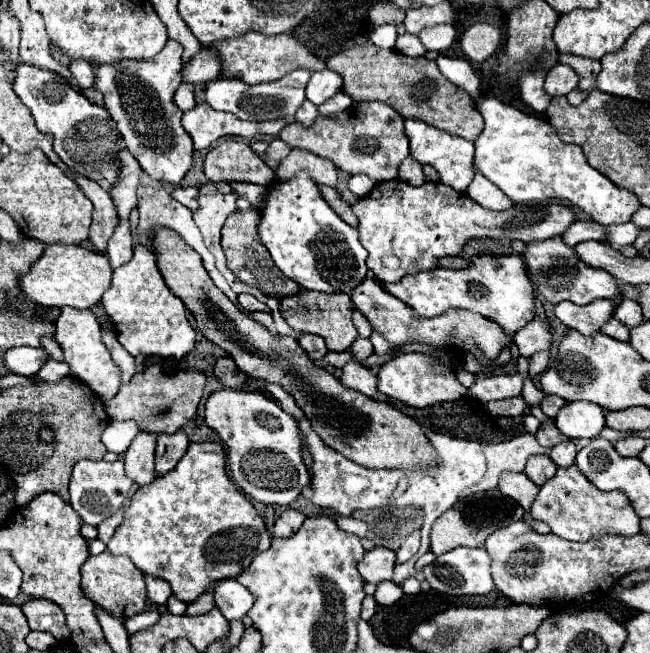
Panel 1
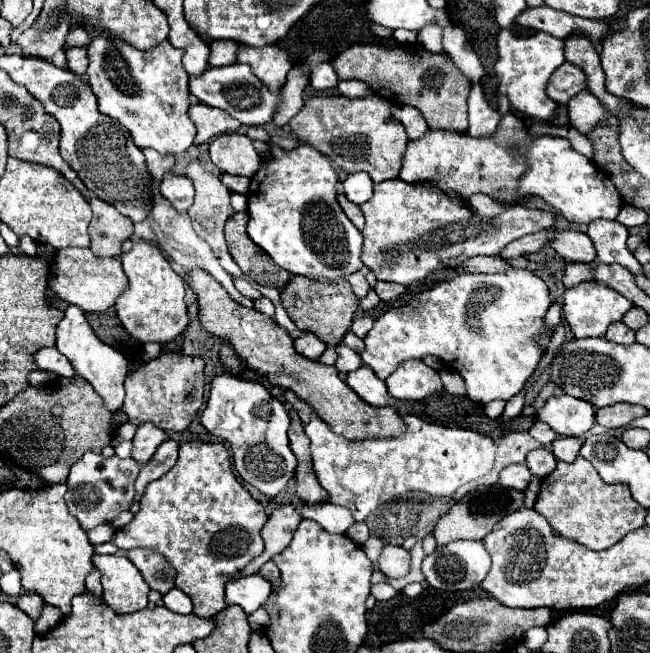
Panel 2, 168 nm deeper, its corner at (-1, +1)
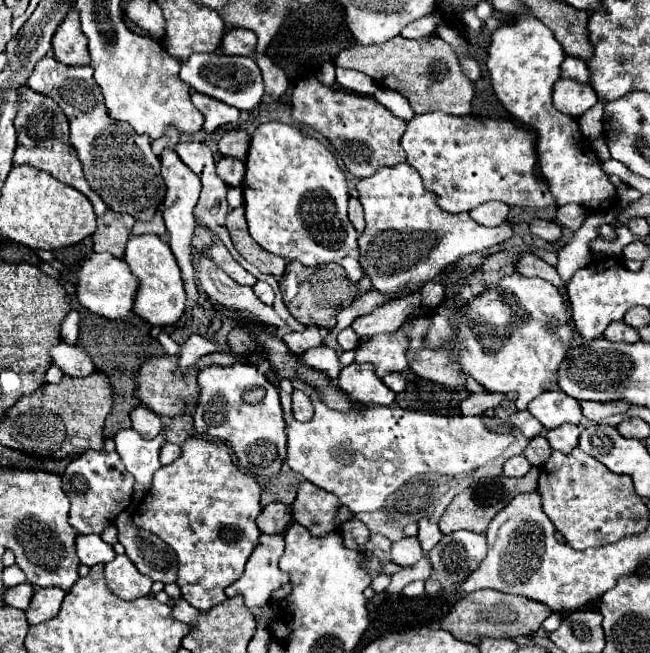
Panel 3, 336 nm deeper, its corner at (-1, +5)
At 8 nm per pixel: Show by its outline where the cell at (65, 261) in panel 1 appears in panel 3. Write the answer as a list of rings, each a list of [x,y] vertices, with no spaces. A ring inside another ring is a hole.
[[[109,253],[89,255],[79,269],[77,299],[89,311],[107,317],[107,319],[129,319],[133,315],[133,297],[137,293],[137,277],[131,273],[129,265],[123,259],[117,259]]]

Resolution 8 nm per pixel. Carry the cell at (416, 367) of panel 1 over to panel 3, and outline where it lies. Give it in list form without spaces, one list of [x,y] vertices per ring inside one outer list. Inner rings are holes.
[[[389,373],[389,375],[385,375],[385,377],[383,377],[383,383],[385,383],[391,391],[395,391],[395,393],[399,393],[399,391],[405,389],[405,379],[401,377],[401,373]]]

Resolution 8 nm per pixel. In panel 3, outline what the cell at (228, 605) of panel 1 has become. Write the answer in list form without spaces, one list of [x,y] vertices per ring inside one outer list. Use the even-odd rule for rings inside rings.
[[[261,533],[243,575],[225,589],[227,597],[243,595],[249,609],[261,609],[267,605],[273,591],[289,583],[289,575],[283,573],[277,565],[279,557],[283,555],[283,547],[283,533]]]

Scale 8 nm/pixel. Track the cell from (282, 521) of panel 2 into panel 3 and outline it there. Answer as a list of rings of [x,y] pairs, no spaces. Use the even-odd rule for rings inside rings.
[[[269,503],[257,517],[257,527],[263,533],[283,533],[291,523],[291,507],[283,503]]]

